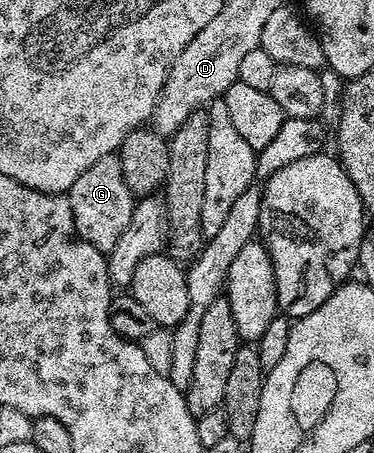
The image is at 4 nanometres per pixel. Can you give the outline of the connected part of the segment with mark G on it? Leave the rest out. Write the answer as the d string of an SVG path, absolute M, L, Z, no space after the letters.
M115 154L92 162L92 166L88 166L88 170L84 170L84 174L80 174L76 182L72 182L68 195L78 236L84 238L84 242L92 242L92 246L109 254L132 221L136 203L135 196L124 182L122 160Z

